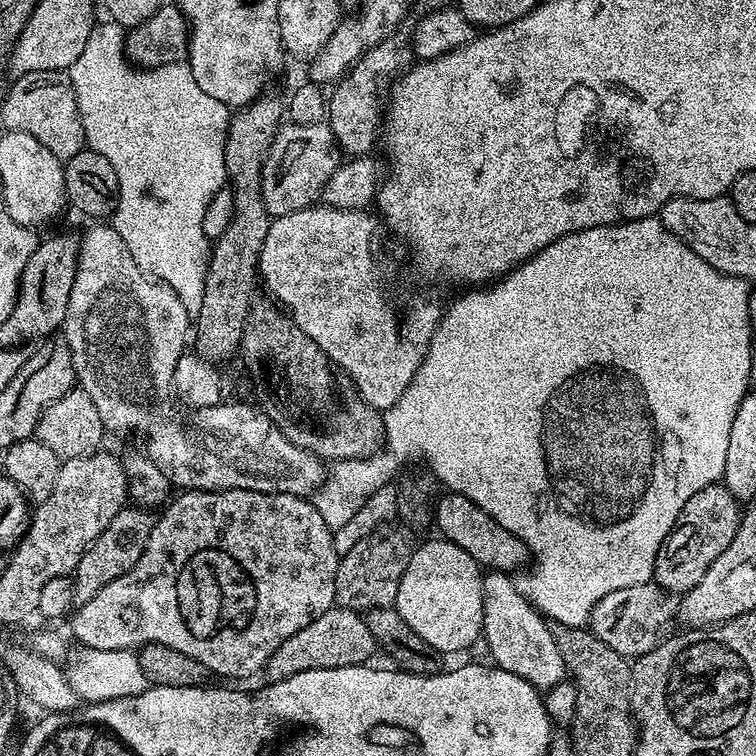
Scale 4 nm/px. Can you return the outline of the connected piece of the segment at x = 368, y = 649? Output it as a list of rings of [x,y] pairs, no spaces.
[[[333,606],[324,611],[321,616],[314,618],[298,634],[290,634],[274,654],[266,662],[262,676],[267,683],[282,682],[286,678],[294,678],[294,674],[302,674],[302,670],[334,670],[335,668],[345,668],[355,664],[368,664],[372,655],[377,655],[376,639],[374,634],[370,634],[367,619],[357,611],[347,606]]]

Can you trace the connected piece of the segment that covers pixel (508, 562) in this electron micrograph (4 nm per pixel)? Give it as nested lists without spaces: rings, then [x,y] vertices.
[[[445,491],[440,501],[434,504],[434,527],[440,532],[439,535],[449,540],[462,550],[466,550],[470,557],[474,558],[481,569],[494,572],[515,573],[515,568],[524,560],[526,550],[516,536],[512,536],[508,530],[498,526],[486,510],[482,510],[470,498],[466,498],[457,492]]]

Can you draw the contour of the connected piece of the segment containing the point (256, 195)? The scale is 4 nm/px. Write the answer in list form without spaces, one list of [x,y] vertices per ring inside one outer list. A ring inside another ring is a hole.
[[[265,94],[233,111],[228,121],[226,170],[227,183],[234,194],[234,218],[230,218],[230,226],[226,226],[226,230],[222,230],[222,234],[215,237],[211,245],[208,272],[204,276],[202,306],[194,312],[195,355],[217,366],[239,353],[242,330],[248,321],[248,313],[254,307],[252,291],[256,284],[258,288],[260,251],[262,242],[266,242],[270,223],[266,202],[262,202],[262,166],[264,155],[276,132],[282,127],[285,116],[285,101]]]

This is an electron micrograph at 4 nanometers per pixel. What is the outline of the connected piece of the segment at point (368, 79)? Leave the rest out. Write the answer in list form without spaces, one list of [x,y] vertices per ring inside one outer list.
[[[397,34],[378,42],[363,53],[360,61],[349,67],[346,75],[331,89],[327,97],[326,123],[336,138],[336,147],[345,157],[355,158],[369,155],[372,147],[382,136],[382,117],[386,111],[385,101],[380,100],[380,79],[383,76],[399,77],[408,71],[414,60],[409,41]]]

